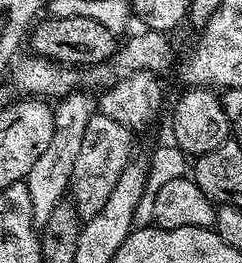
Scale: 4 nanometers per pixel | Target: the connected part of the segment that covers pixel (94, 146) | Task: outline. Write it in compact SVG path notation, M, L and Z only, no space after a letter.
M95 114L88 122L88 130L84 130L84 142L80 145L80 158L76 158L76 166L70 175L69 199L78 209L83 221L92 219L100 210L104 210L104 202L108 202L108 194L112 194L112 186L116 186L116 178L124 170L124 166L132 159L130 143L135 133L120 122L112 122L112 118Z

